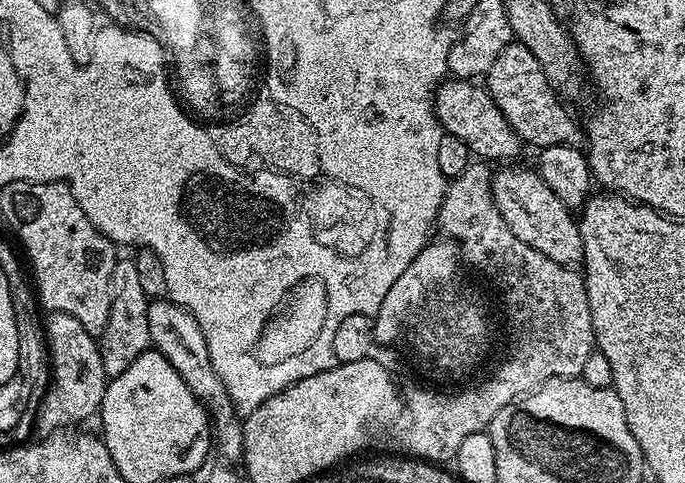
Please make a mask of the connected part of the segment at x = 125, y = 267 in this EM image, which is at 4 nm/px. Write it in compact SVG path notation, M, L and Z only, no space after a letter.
M117 259L112 277L110 278L112 291L112 305L110 318L106 322L104 331L99 333L100 357L104 375L111 378L122 374L140 352L149 351L152 339L150 338L150 322L148 321L149 296L142 290L142 281L138 279L138 266L135 259Z

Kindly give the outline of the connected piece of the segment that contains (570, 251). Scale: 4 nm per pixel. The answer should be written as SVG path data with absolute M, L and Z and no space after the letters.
M512 166L501 167L504 169L491 177L492 197L506 226L521 242L546 258L559 264L579 265L584 258L584 243L580 237L580 225L573 213L560 201L558 194L546 186L539 171L508 167Z

